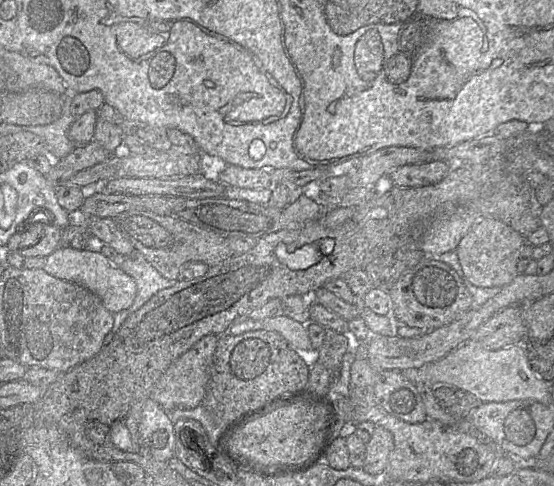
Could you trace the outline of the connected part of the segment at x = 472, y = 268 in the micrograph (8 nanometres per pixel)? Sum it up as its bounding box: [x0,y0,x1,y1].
[455,218,526,288]

